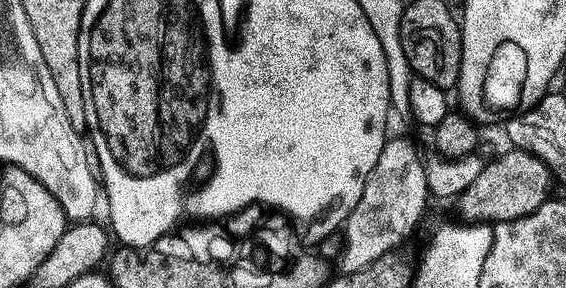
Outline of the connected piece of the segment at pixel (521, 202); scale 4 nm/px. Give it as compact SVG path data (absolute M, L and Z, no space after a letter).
M510 149L508 151L508 153L494 160L492 163L490 161L488 164L485 164L480 177L461 195L460 204L462 204L463 220L489 225L512 222L530 216L539 209L543 202L549 200L550 193L546 189L546 181L544 179L546 168L543 162L522 150Z

